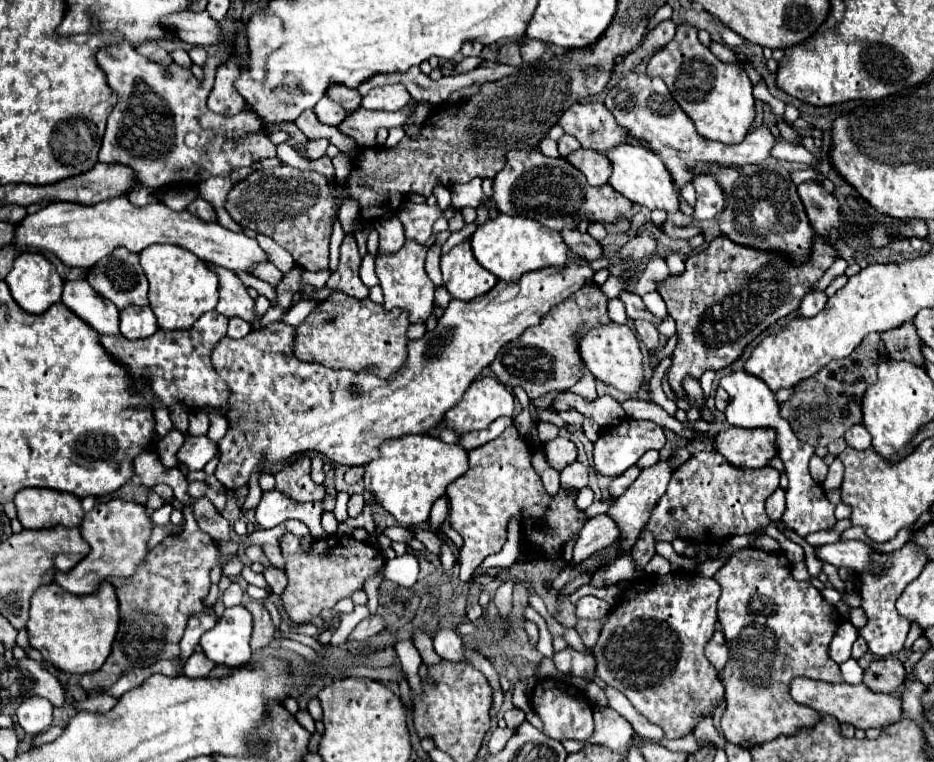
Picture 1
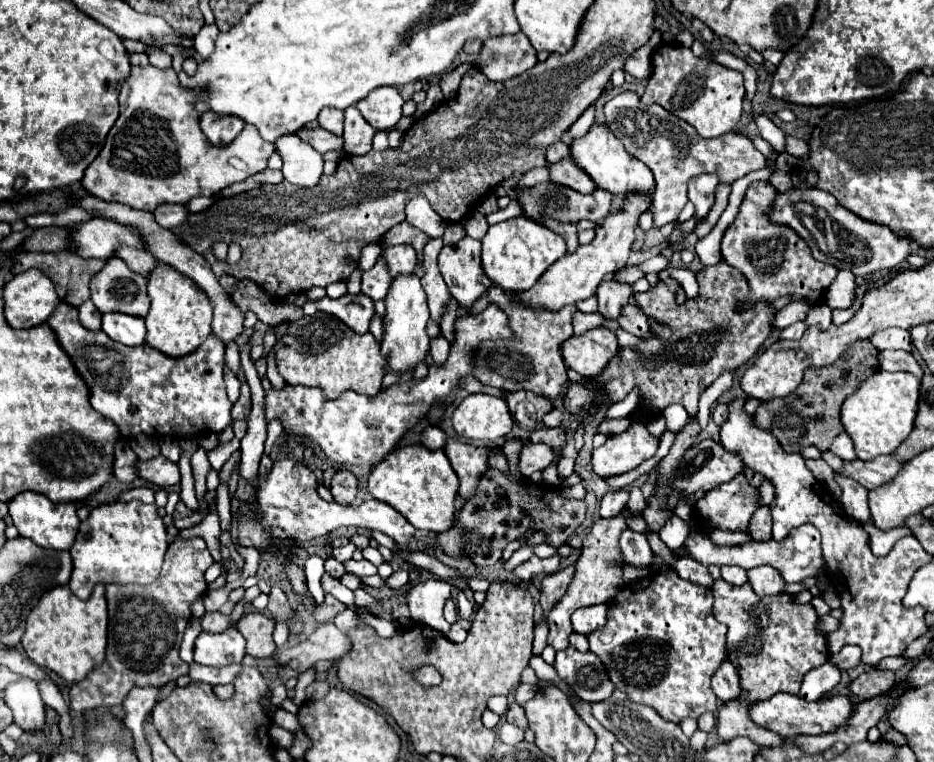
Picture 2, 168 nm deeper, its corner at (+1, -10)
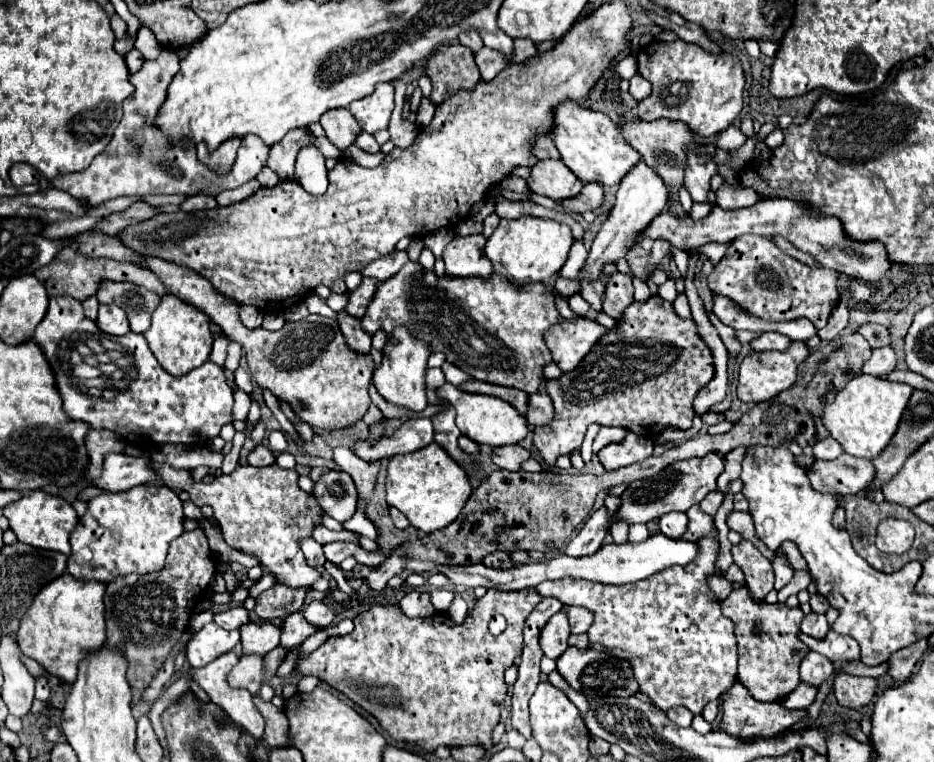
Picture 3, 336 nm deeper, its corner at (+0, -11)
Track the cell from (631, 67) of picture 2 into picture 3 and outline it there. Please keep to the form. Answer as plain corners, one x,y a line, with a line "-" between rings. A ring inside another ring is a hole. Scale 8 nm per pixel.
634,74
632,80
630,80
630,88
628,88
628,92
632,94
632,98
634,98
636,102
640,102
640,100
644,100
644,98
650,96
650,92
652,92
652,84
650,84
646,78
642,78
640,74

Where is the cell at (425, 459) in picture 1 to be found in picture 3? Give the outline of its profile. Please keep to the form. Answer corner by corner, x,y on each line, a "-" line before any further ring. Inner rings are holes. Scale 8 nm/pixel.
436,442
416,452
390,458
386,476
386,500
390,506
398,508
420,532
432,534
446,524
452,524
470,494
472,484
466,472
462,472
462,466
456,460
450,460
446,450

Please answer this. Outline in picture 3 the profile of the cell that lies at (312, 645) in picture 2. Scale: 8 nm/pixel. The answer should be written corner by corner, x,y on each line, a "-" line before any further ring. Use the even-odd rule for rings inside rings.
258,654
242,656
240,662
230,670
230,686
244,688
254,696
262,686
262,676
264,676
262,656

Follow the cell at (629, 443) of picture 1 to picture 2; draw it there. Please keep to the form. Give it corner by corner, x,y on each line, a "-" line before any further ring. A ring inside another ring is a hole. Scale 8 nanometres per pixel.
633,423
625,433
607,437
605,445
593,449
593,473
607,479
627,473
643,461
655,457
659,439
653,437
645,425

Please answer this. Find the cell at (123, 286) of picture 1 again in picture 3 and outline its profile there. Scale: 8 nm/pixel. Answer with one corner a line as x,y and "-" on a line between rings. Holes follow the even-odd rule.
106,280
96,292
102,304
118,304
130,322
132,332
146,332
150,328
150,316
160,304
160,296
146,290
144,286
134,286
130,282
112,282

